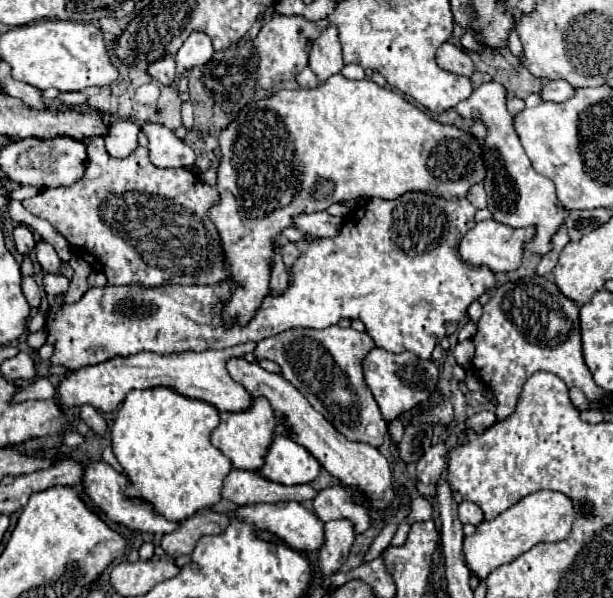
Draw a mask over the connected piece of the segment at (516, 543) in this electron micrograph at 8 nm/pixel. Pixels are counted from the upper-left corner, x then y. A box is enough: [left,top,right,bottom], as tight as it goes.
[462,491,580,581]

